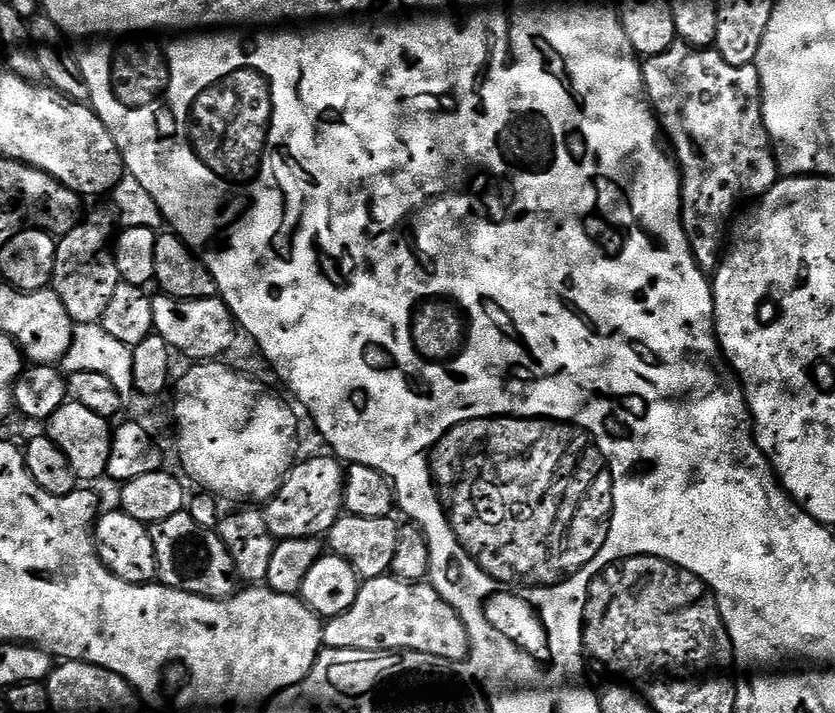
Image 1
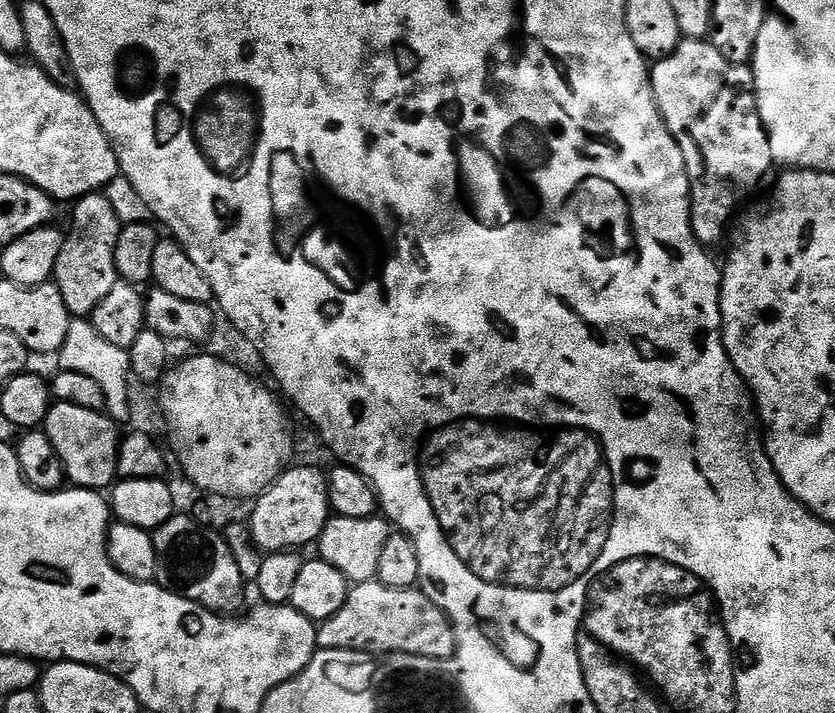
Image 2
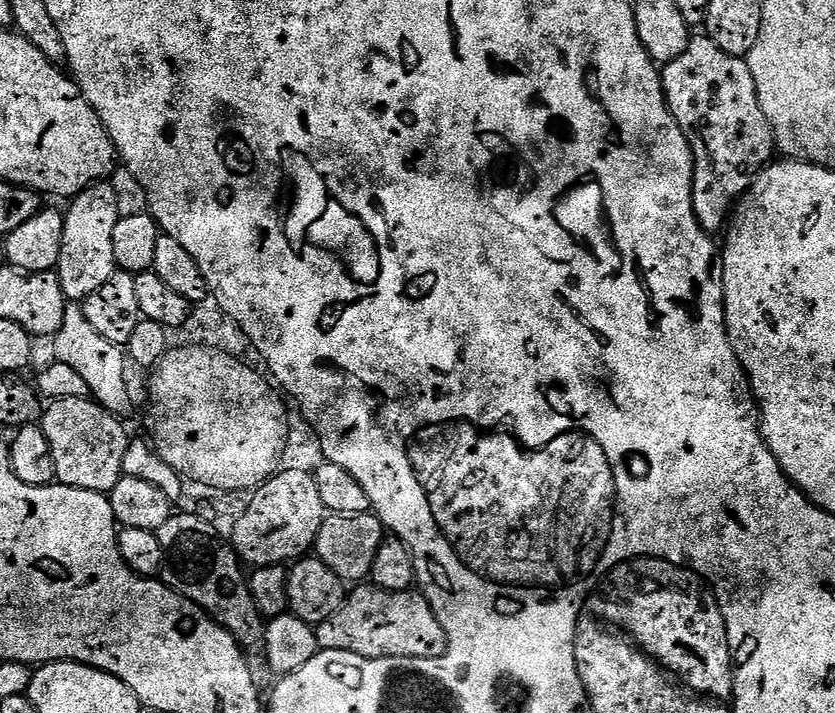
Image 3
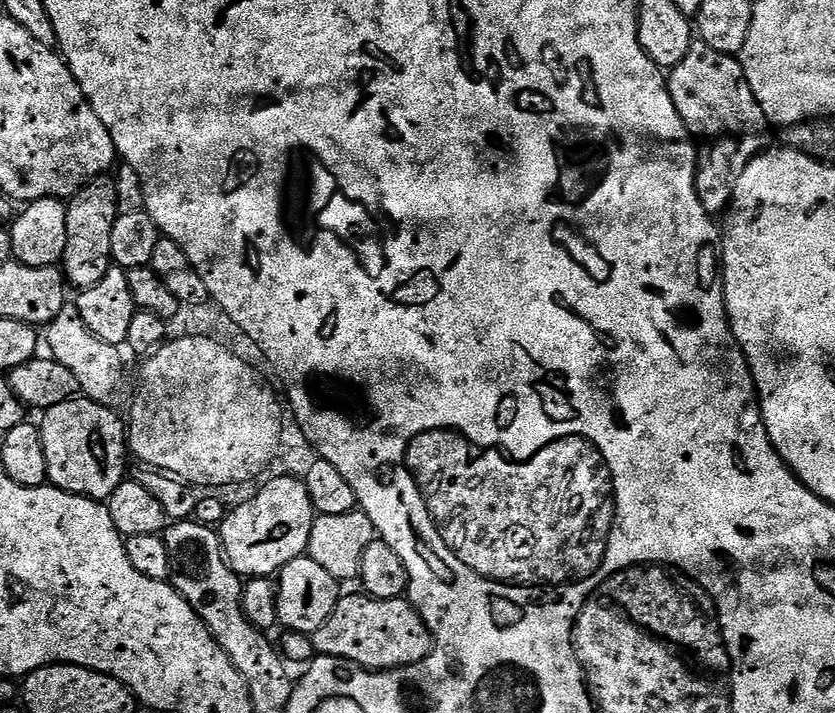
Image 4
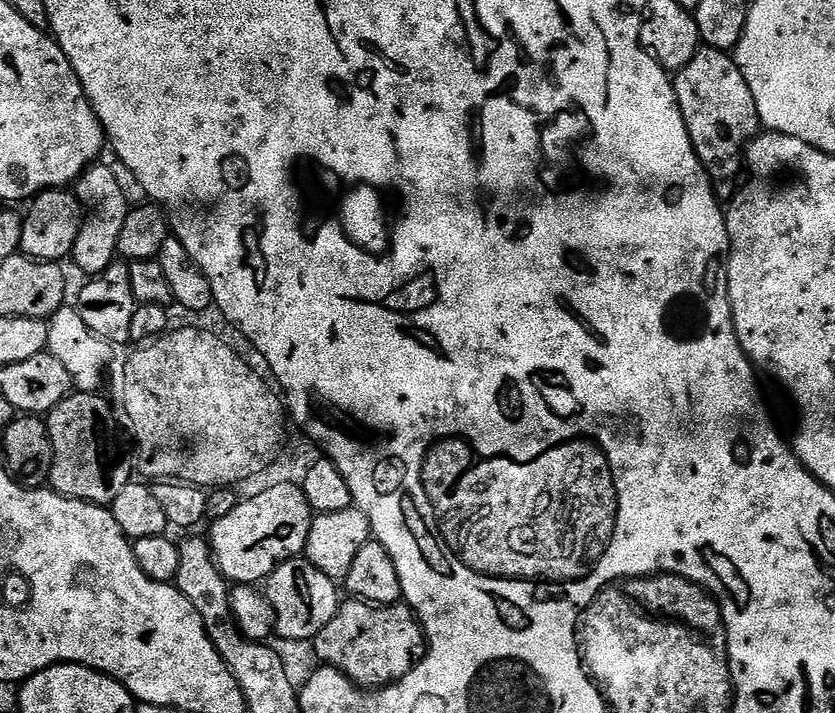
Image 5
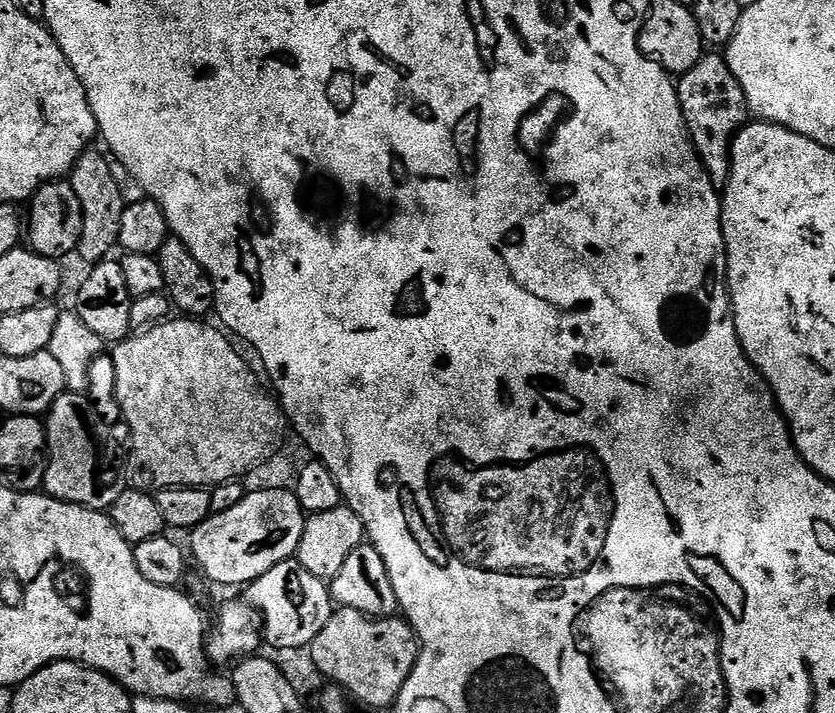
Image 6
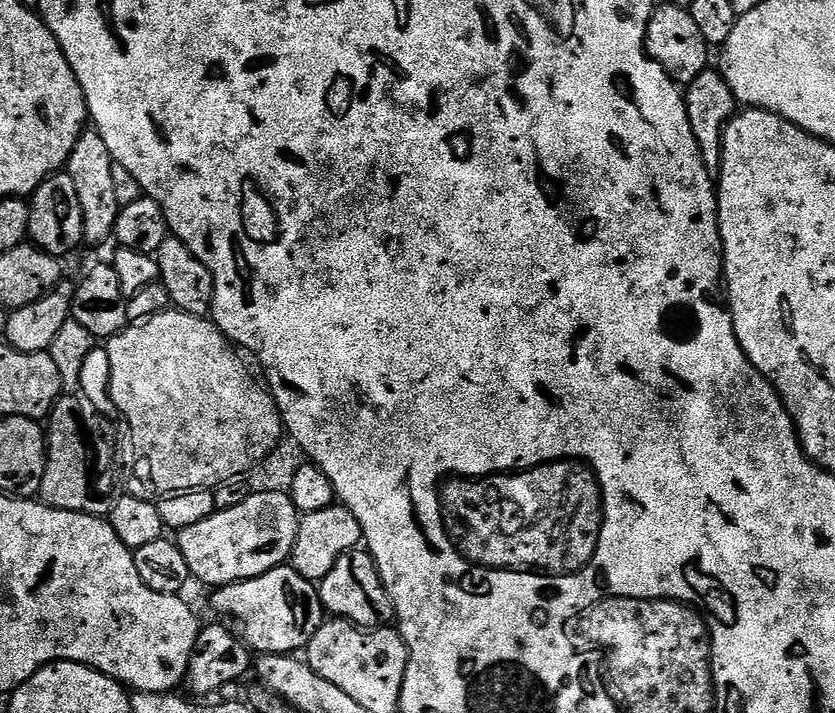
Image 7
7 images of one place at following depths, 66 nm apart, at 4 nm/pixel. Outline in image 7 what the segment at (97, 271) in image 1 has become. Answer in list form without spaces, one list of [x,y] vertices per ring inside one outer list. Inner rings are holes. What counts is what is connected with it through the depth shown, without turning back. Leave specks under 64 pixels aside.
[[[86,130],[78,138],[74,150],[66,165],[68,177],[74,182],[74,190],[78,190],[78,202],[82,202],[84,215],[84,238],[90,245],[100,244],[116,231],[118,214],[122,207],[121,189],[118,185],[117,165],[110,150],[106,150],[106,142],[102,142],[102,134],[95,130]]]

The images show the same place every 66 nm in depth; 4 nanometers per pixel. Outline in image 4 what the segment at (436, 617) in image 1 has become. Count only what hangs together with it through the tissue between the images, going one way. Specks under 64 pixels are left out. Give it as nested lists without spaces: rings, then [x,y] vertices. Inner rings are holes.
[[[367,594],[360,596],[341,595],[340,601],[334,606],[334,614],[318,630],[311,633],[313,649],[319,655],[333,656],[335,660],[349,660],[360,668],[374,672],[389,672],[392,668],[405,668],[407,664],[422,662],[431,654],[434,647],[432,632],[428,623],[420,617],[418,610],[407,598],[398,600],[379,600]]]

